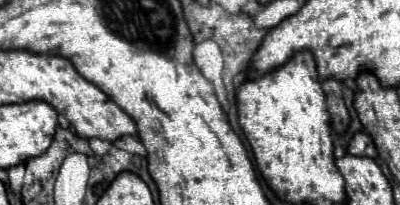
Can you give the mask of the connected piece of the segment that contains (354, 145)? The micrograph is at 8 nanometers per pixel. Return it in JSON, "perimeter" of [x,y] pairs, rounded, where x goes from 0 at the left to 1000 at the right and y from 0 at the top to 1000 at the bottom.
{"perimeter":[[[890,644],[870,702],[870,741],[885,761],[920,761],[920,771],[940,771],[940,722],[930,673],[915,644]]]}

